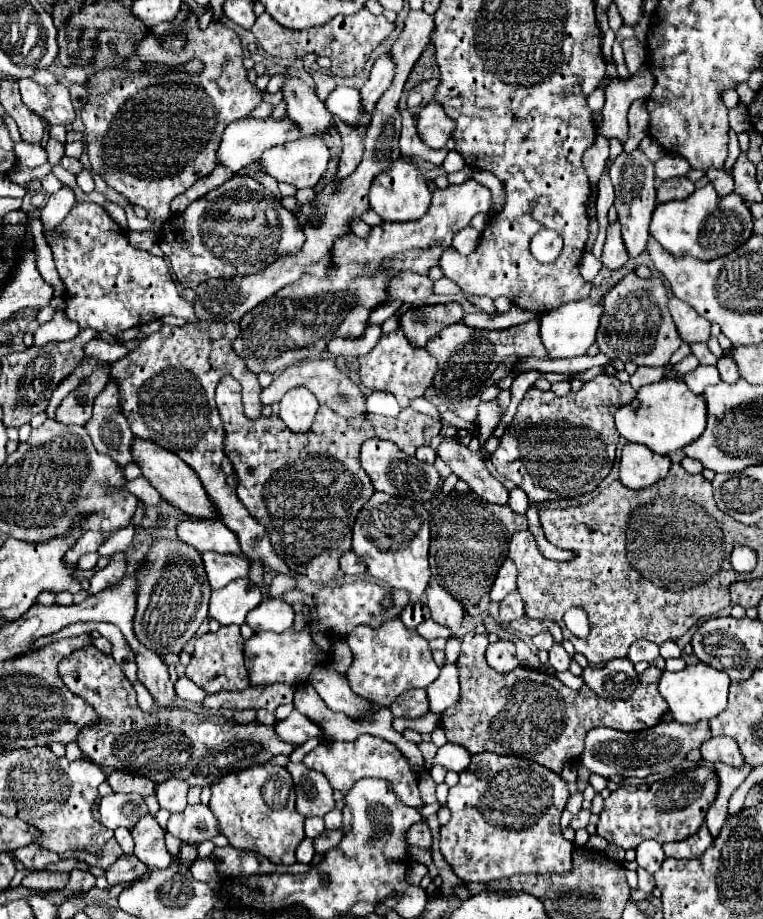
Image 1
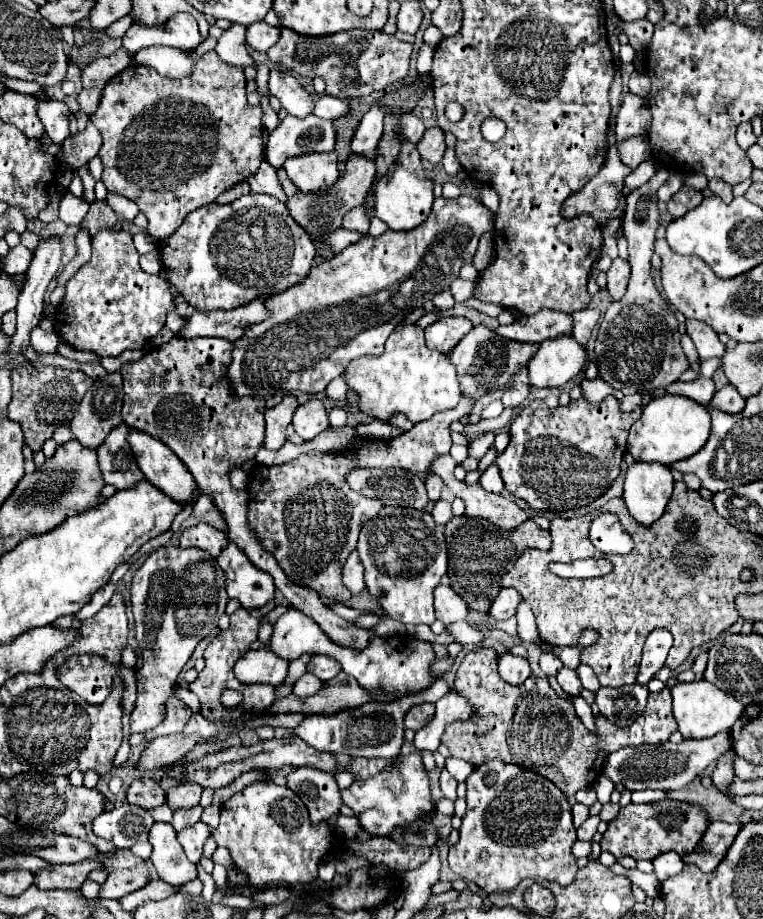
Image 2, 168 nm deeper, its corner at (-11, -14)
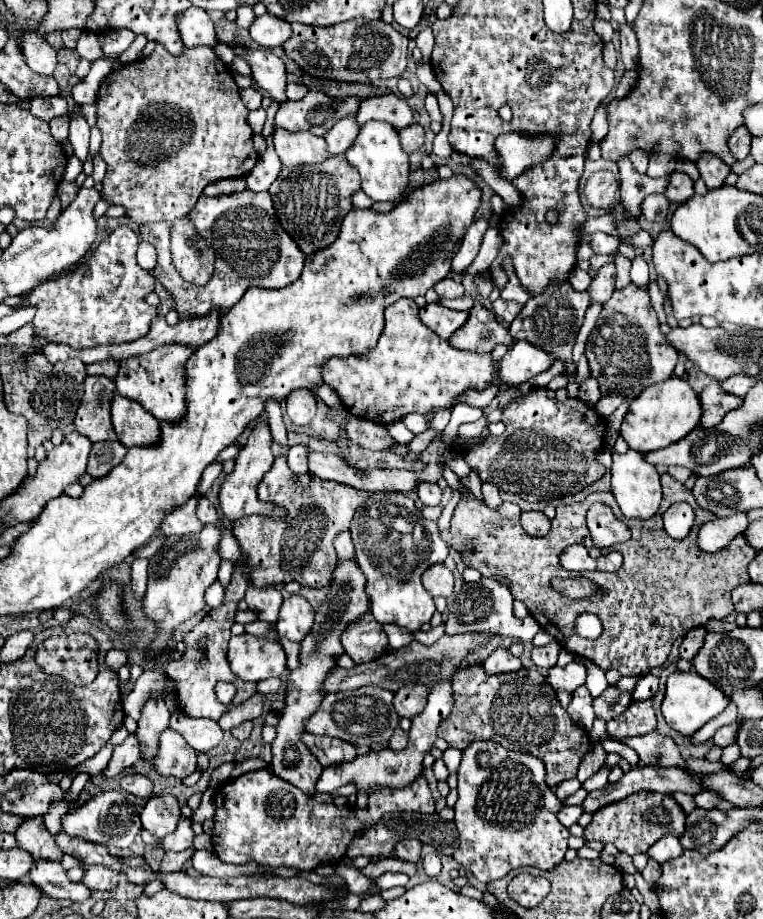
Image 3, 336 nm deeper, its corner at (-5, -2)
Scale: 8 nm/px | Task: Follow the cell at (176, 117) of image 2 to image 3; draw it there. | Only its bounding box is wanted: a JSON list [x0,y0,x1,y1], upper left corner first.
[96,46,258,286]

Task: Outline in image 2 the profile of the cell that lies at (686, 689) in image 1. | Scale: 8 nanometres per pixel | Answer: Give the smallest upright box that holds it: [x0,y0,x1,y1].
[672,680,744,738]

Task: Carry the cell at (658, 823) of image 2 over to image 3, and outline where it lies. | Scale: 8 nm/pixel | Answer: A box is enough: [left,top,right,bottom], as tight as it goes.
[584,792,686,856]

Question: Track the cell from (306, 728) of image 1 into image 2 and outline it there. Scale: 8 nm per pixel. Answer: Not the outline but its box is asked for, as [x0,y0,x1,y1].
[294,678,448,760]

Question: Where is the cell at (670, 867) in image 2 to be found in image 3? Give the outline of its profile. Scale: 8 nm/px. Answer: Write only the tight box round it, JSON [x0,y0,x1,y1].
[646,836,684,864]

